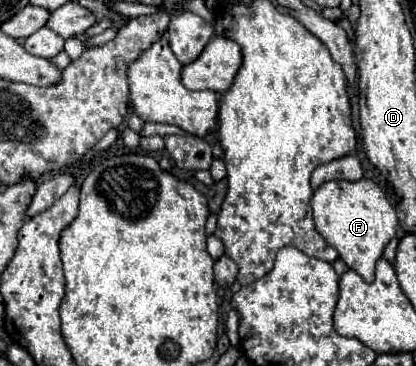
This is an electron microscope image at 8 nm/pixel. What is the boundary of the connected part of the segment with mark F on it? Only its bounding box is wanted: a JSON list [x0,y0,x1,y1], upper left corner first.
[310,179,398,283]

